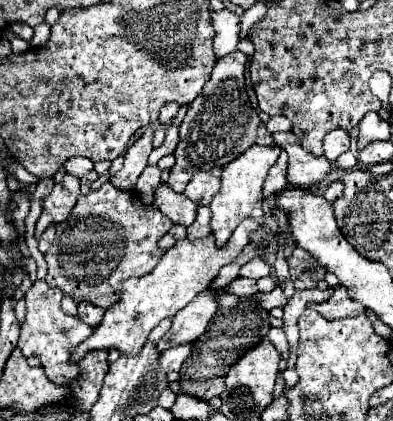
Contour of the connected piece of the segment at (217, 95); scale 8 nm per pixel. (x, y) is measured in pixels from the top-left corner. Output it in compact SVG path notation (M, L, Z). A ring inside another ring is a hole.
M234 50L232 54L218 58L202 94L188 106L188 112L180 124L180 142L174 150L176 164L170 168L168 178L168 186L174 192L184 192L186 184L196 172L226 166L256 142L260 118L258 112L248 102L244 86L246 62L248 56L240 50Z

